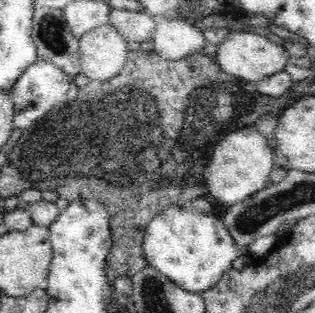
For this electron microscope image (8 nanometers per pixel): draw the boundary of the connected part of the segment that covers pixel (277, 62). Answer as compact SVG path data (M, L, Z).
M228 31L224 41L218 45L215 55L220 68L229 75L247 80L248 82L260 82L264 77L272 76L280 72L292 60L283 44L278 45L267 37L247 31Z

